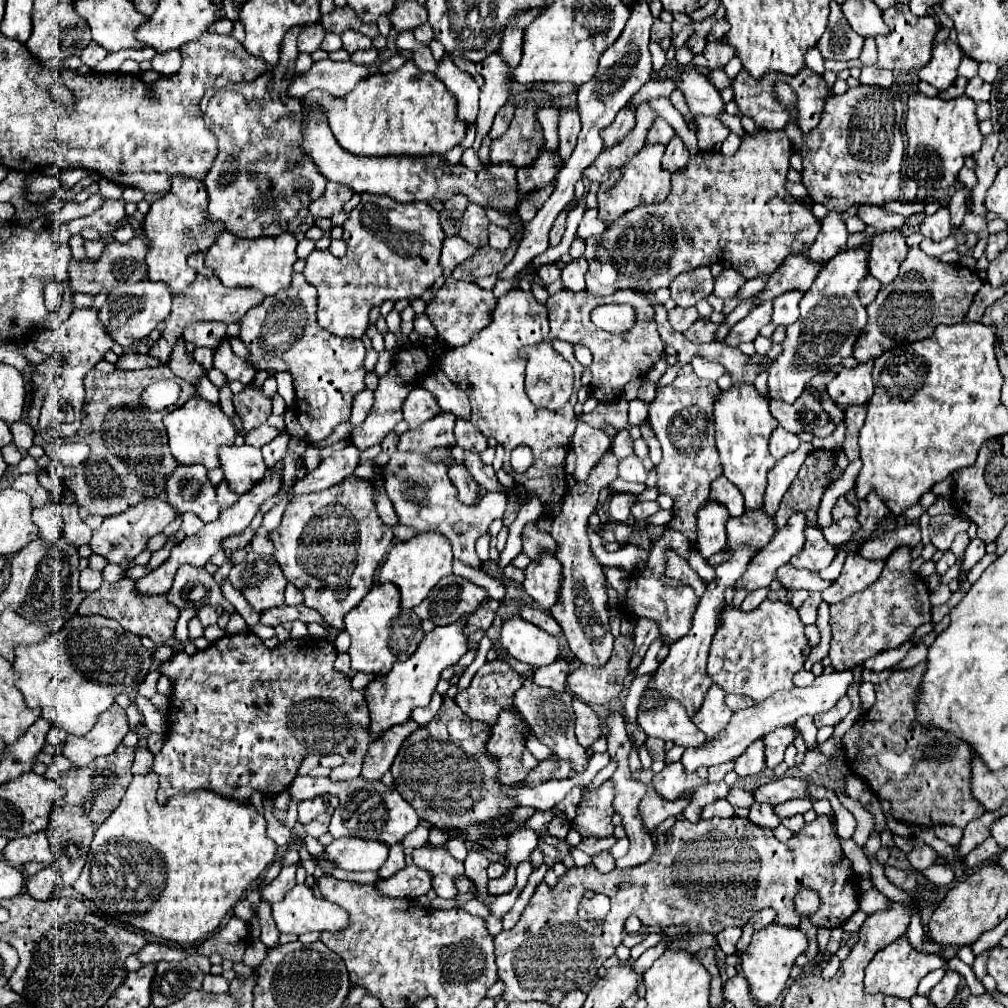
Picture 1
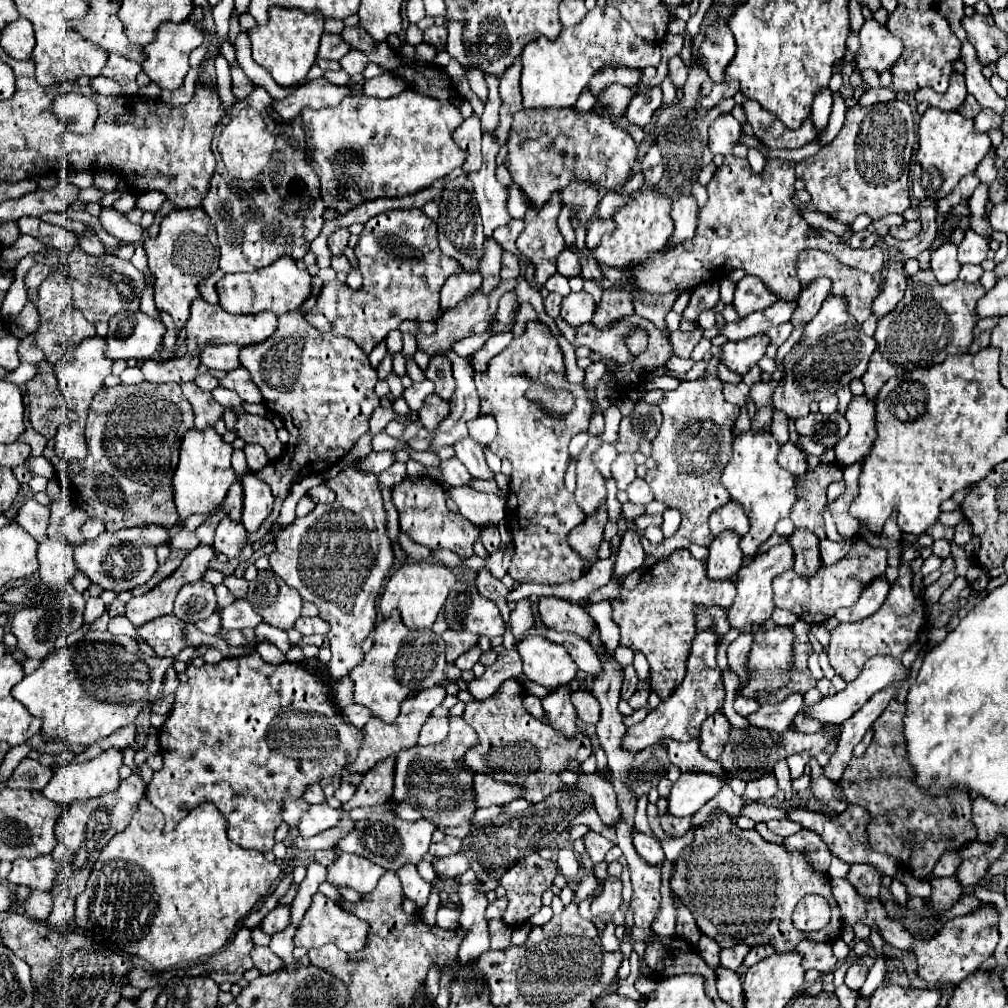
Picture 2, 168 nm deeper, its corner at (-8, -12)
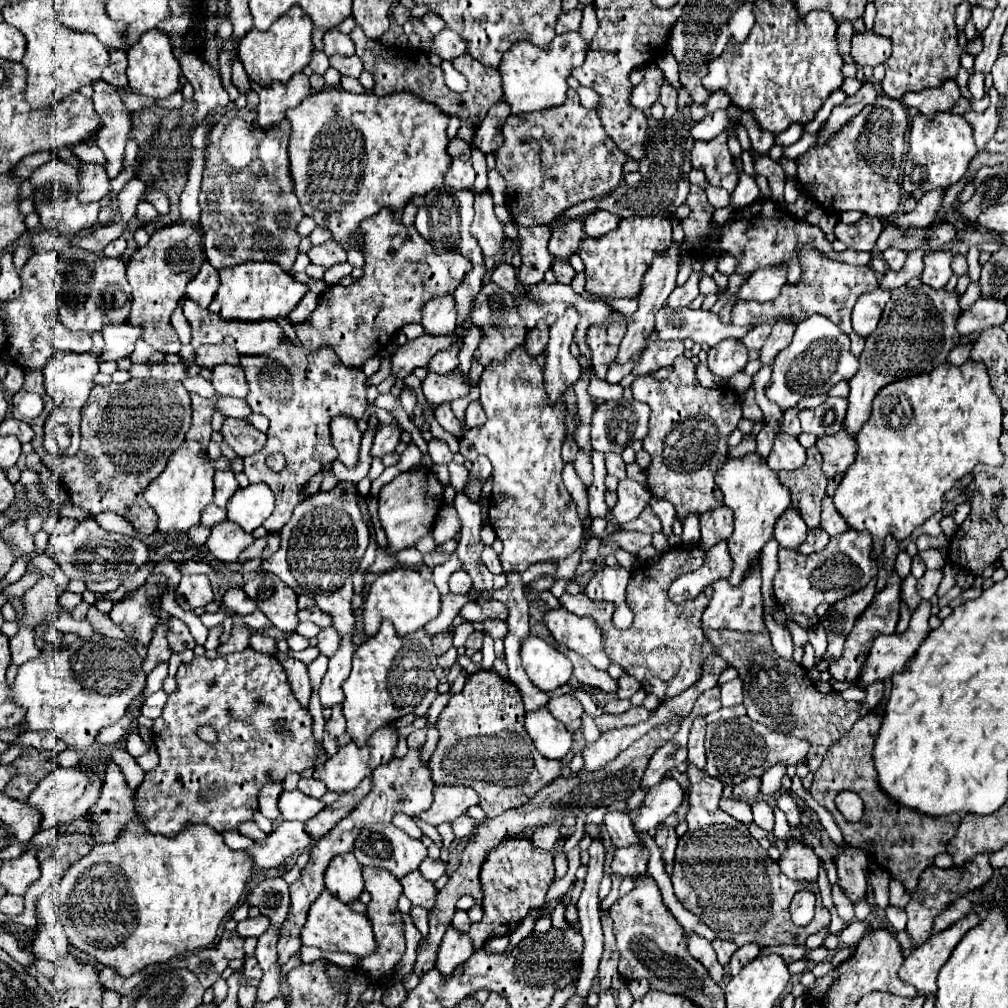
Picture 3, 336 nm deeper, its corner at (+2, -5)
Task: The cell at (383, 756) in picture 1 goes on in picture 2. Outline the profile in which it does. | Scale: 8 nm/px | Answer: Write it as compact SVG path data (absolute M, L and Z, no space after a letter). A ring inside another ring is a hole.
M396 755L378 763L378 767L374 767L374 771L368 771L364 775L360 787L356 789L354 797L342 807L346 811L350 811L352 807L388 803L392 799L392 791L394 791L394 759L396 759Z

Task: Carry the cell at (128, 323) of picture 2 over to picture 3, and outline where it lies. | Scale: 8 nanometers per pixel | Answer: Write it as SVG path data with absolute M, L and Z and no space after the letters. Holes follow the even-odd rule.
M108 324L104 326L102 330L102 336L104 336L104 352L100 356L102 362L106 360L112 360L112 362L118 362L122 358L128 358L132 356L134 352L134 344L136 340L142 336L142 328L136 328L132 324Z

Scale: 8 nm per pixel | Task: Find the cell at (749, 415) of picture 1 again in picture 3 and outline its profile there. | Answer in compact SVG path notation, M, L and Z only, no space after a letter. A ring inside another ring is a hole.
M758 454L742 456L742 458L728 458L728 462L716 474L716 484L724 494L724 506L734 512L734 534L728 540L728 552L734 560L734 570L728 578L732 586L744 580L746 570L752 562L760 560L760 552L764 544L774 536L774 524L778 516L788 510L790 506L790 492L778 482L776 472L772 472Z

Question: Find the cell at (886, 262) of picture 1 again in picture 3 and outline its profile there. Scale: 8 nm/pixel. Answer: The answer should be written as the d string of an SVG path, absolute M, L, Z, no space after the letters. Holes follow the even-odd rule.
M882 288L860 296L860 300L856 302L854 312L852 312L852 328L860 338L868 338L876 330L876 324L878 324L884 304L888 300L890 300L890 294Z

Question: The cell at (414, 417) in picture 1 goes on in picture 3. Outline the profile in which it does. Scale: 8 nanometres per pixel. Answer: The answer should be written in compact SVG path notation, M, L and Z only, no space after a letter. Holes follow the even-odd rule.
M454 370L448 374L430 372L422 382L422 390L426 400L438 406L442 402L452 402L456 398L468 396L470 384L468 384L468 376L460 376L460 372Z

